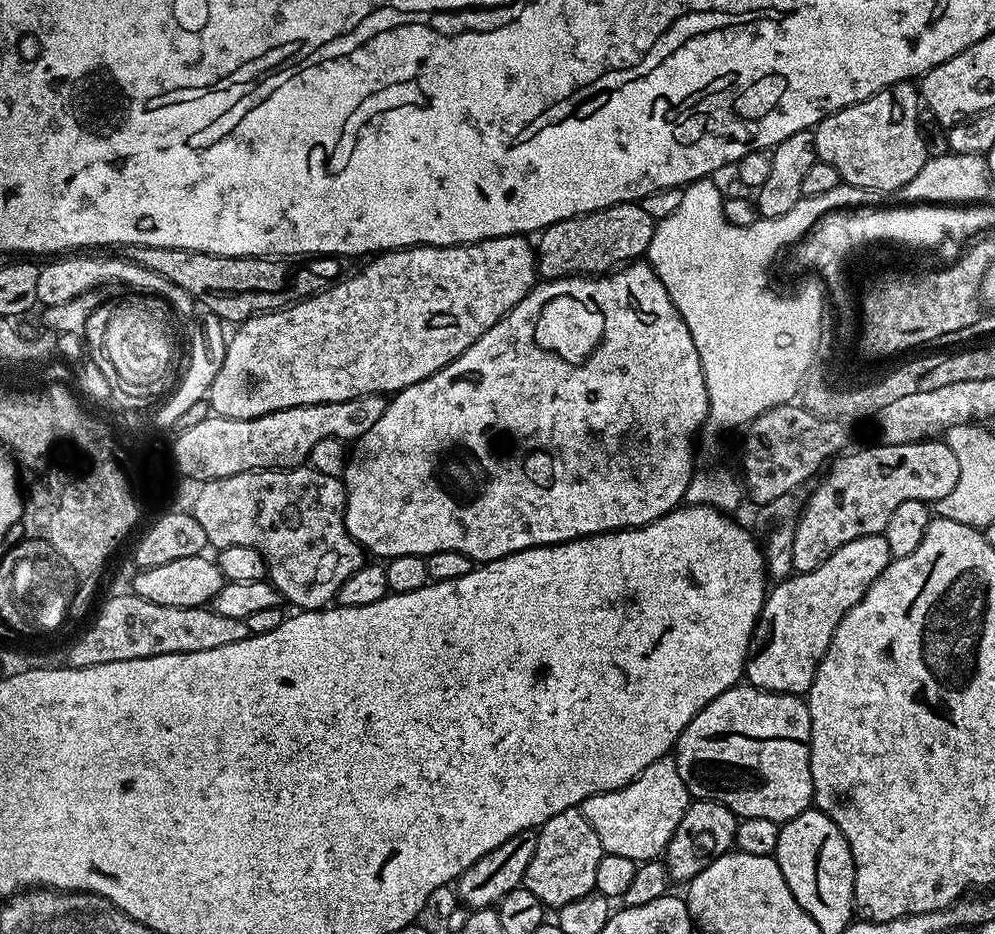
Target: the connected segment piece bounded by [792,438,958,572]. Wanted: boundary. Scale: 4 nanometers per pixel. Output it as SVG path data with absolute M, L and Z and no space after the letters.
M943 439L920 440L917 444L880 442L877 445L877 448L864 448L861 452L849 451L833 459L830 464L832 469L824 477L819 477L820 485L809 494L808 500L806 496L794 534L792 566L796 572L809 572L822 566L822 562L826 562L826 558L830 558L834 550L846 546L846 542L854 542L854 538L883 534L886 522L890 522L890 514L894 514L894 509L902 506L902 502L935 502L946 498L946 494L954 490L954 482L958 482L958 458L954 458L954 450L950 450L950 446Z

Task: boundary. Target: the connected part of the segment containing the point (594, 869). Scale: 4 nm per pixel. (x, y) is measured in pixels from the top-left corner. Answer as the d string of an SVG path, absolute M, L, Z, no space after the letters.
M580 808L562 810L562 814L554 814L546 823L541 824L536 832L536 845L534 846L534 858L530 858L530 866L526 866L523 887L538 898L538 902L544 904L545 909L555 910L566 906L566 902L574 902L574 898L582 898L582 894L590 894L596 891L596 879L598 878L598 862L605 856L602 842L593 826L583 815Z

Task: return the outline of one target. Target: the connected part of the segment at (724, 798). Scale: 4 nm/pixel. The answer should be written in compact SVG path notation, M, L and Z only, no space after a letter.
M747 682L735 684L730 690L718 694L714 702L710 702L697 716L682 730L682 734L676 740L674 759L678 775L685 783L686 790L692 800L713 800L722 806L726 806L738 818L749 820L750 818L770 818L781 825L786 820L792 820L798 814L809 811L813 807L812 771L810 770L810 746L812 745L812 731L810 730L810 710L807 703L800 696L792 696L789 692L767 692L756 688Z

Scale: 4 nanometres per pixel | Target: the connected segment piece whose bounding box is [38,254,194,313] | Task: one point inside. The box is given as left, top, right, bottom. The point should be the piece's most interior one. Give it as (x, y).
(71, 275)

